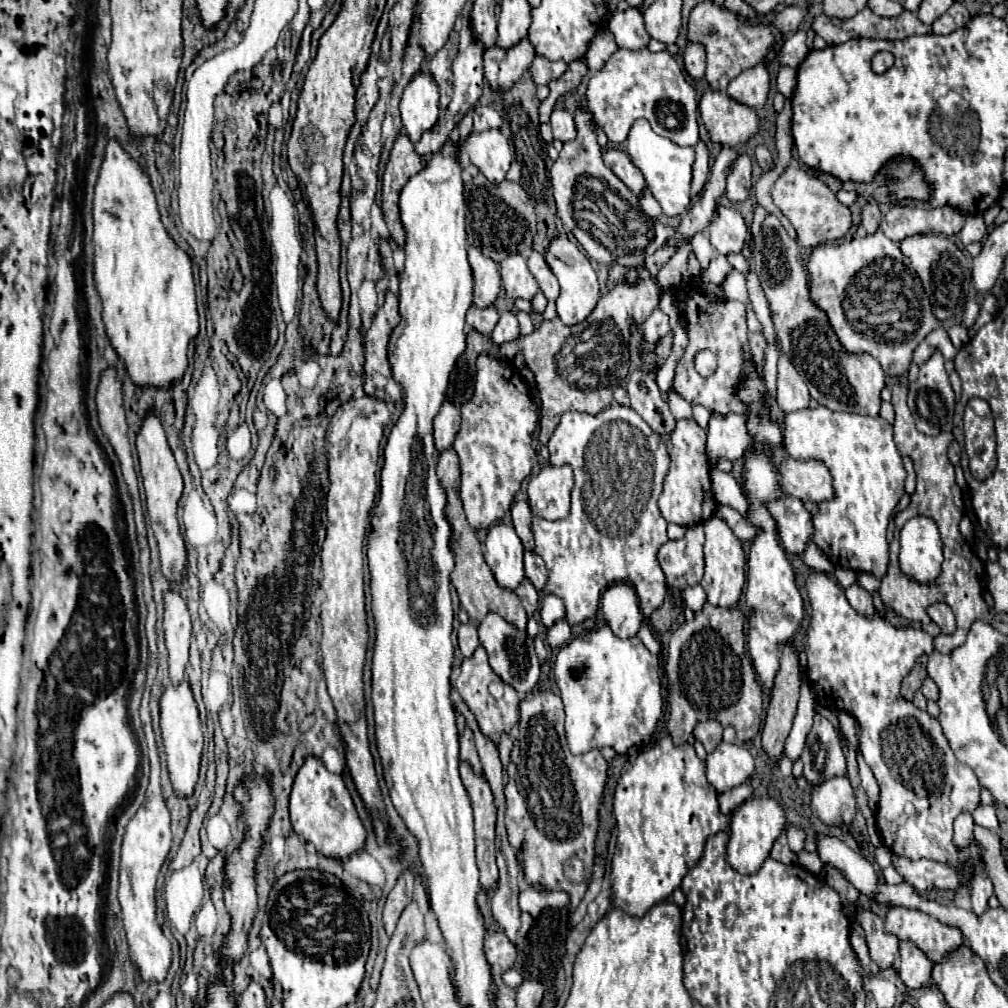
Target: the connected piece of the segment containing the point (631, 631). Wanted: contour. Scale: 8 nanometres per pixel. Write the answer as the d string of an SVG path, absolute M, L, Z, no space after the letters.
M613 585L603 593L603 617L613 625L617 637L633 637L643 623L641 609L631 585Z

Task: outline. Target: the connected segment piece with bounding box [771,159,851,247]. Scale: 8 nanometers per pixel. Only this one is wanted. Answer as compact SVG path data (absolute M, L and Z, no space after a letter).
M793 159L789 167L779 175L775 185L771 187L771 197L773 197L773 203L783 211L783 215L795 227L797 241L803 247L817 247L817 245L841 239L851 227L849 207L841 205L837 197L831 193L831 189L825 183L821 183L815 175L807 173L797 163L797 159Z

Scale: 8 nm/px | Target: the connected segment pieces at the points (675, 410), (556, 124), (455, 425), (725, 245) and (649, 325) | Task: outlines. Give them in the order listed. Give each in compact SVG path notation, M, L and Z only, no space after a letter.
M669 389L669 407L671 407L671 413L675 419L691 417L691 405L675 389Z
M555 109L551 113L551 127L553 127L553 137L563 141L563 143L573 141L573 137L577 135L573 115L569 111L565 111L565 109Z
M445 401L441 407L441 413L435 417L435 445L437 451L443 451L453 445L457 433L459 433L459 421L461 413L459 407L453 405L451 401Z
M729 207L717 209L715 219L709 223L707 235L709 235L711 245L721 255L741 253L747 245L747 239L749 239L749 231L747 231L743 217Z
M657 307L657 309L647 317L647 321L643 323L643 337L645 337L647 341L659 341L669 329L671 329L671 325L669 325L667 315Z

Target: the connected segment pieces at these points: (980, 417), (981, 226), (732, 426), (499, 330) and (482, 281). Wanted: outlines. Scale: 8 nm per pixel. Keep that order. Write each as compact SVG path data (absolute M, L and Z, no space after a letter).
M971 399L965 407L965 449L971 475L979 481L991 477L997 467L993 413L983 399Z
M969 215L967 217L967 221L965 221L965 227L961 229L961 233L959 233L959 239L961 239L961 243L967 247L969 243L981 243L983 239L985 239L985 235L987 235L987 225L985 225L985 221L983 221L983 217L979 217L979 215Z
M737 413L711 415L707 429L707 455L713 465L717 457L737 461L749 451L749 447L751 447L751 435L747 429L745 415Z
M507 311L507 313L501 313L501 319L499 323L495 325L493 333L491 333L491 339L501 345L505 341L511 341L511 339L517 339L519 337L519 321L517 321L517 315L515 311Z
M469 247L469 265L473 269L473 305L475 307L489 307L495 303L499 291L501 291L501 273L499 263L495 263L491 257L485 257L481 249Z

